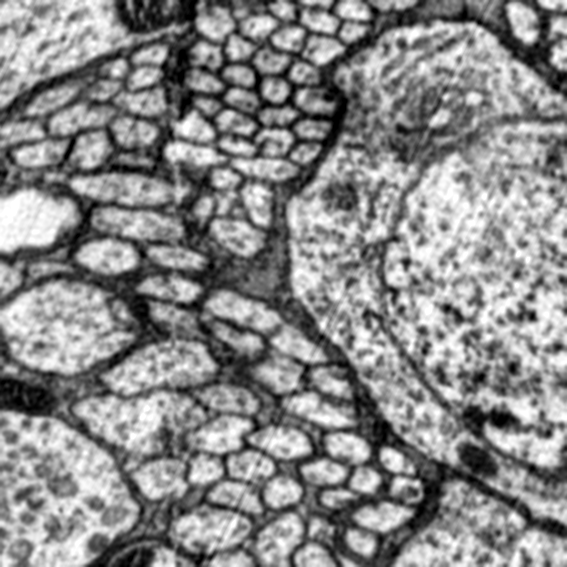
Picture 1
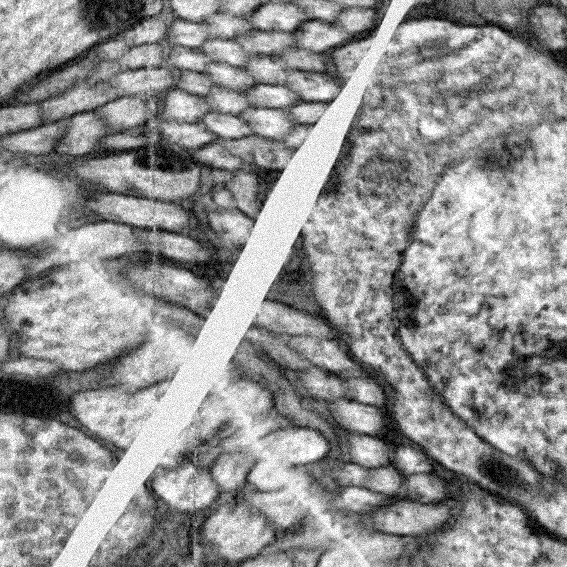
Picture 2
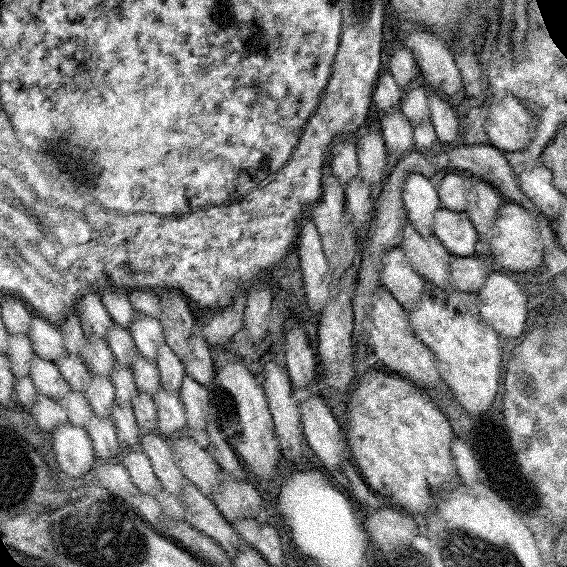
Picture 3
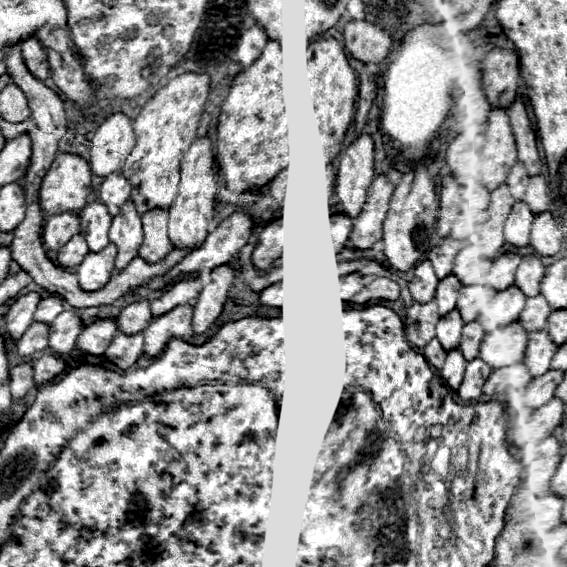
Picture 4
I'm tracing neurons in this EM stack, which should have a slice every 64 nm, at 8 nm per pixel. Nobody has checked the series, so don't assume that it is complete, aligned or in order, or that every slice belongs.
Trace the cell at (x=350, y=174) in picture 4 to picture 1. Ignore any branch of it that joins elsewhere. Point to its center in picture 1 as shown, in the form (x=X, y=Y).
(x=108, y=258)

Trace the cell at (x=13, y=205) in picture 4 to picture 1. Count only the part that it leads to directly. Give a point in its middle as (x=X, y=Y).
(x=224, y=566)

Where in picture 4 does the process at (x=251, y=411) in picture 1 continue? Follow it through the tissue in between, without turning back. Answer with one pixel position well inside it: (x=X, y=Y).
(x=155, y=242)

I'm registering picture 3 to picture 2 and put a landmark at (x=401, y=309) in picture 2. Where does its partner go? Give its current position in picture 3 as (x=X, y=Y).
(x=257, y=179)

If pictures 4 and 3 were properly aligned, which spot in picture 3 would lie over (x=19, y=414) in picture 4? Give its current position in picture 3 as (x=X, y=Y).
(x=386, y=34)

